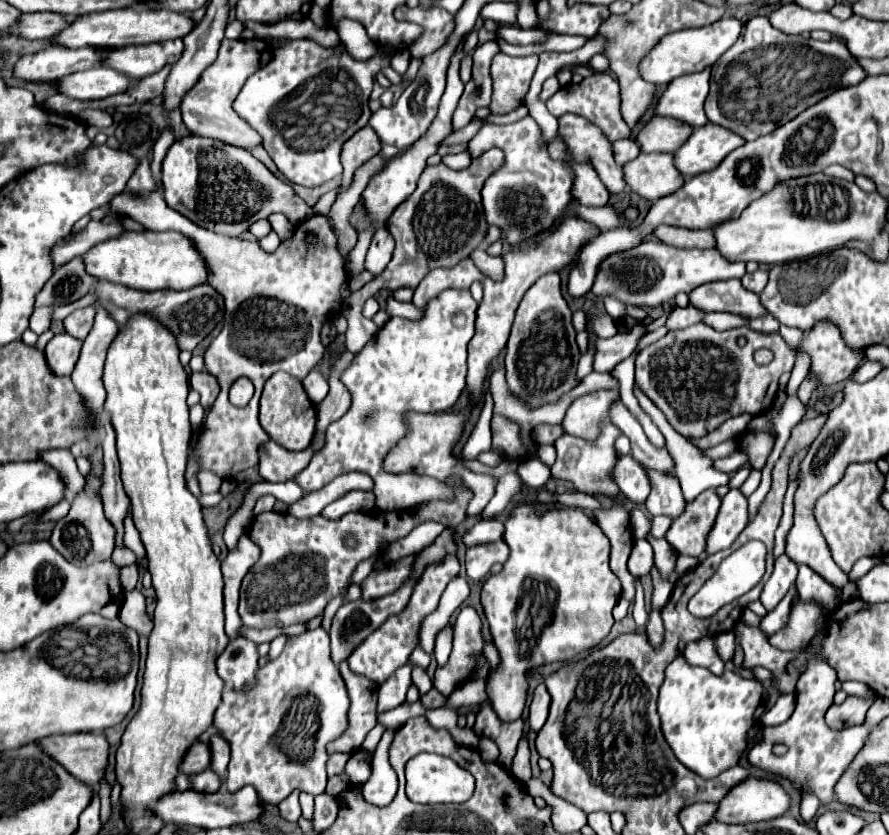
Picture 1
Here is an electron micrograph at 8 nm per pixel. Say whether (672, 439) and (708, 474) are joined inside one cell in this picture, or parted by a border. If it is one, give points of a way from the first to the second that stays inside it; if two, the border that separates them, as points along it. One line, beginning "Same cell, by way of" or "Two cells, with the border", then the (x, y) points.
Same cell, by way of (707, 475)

